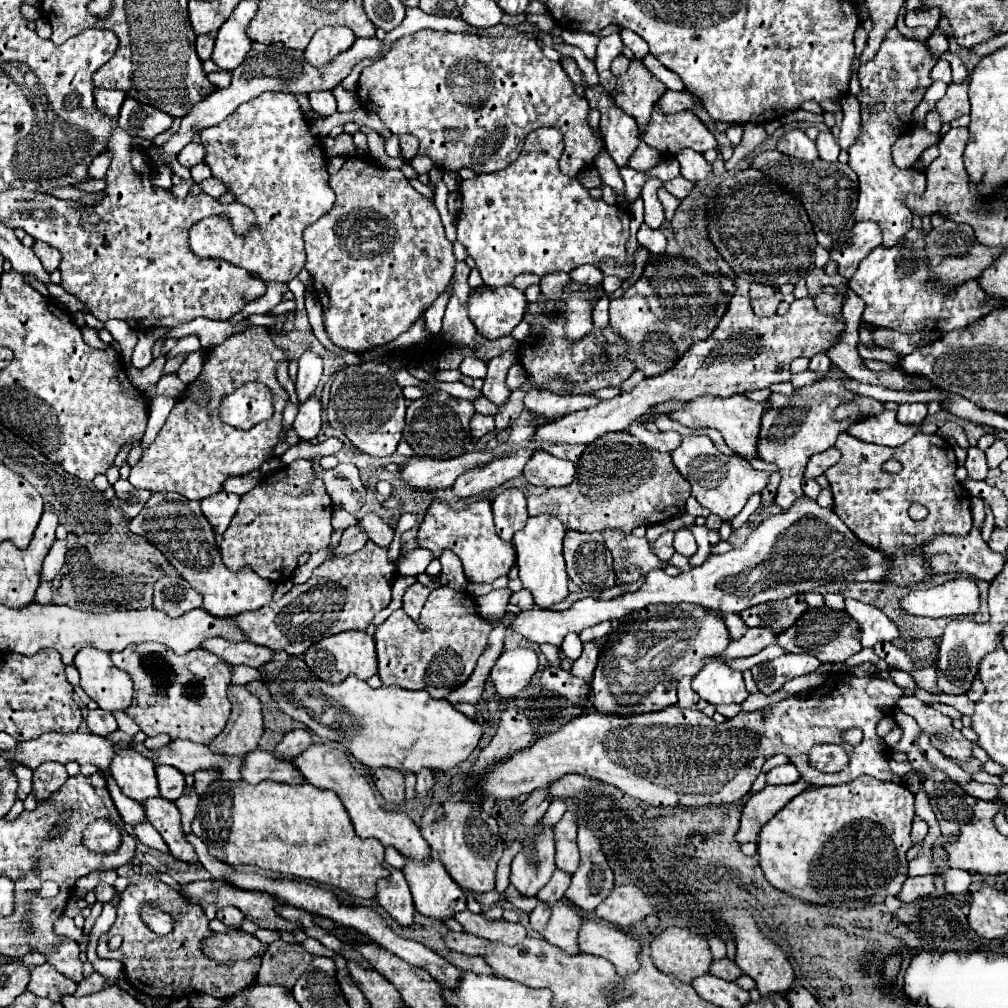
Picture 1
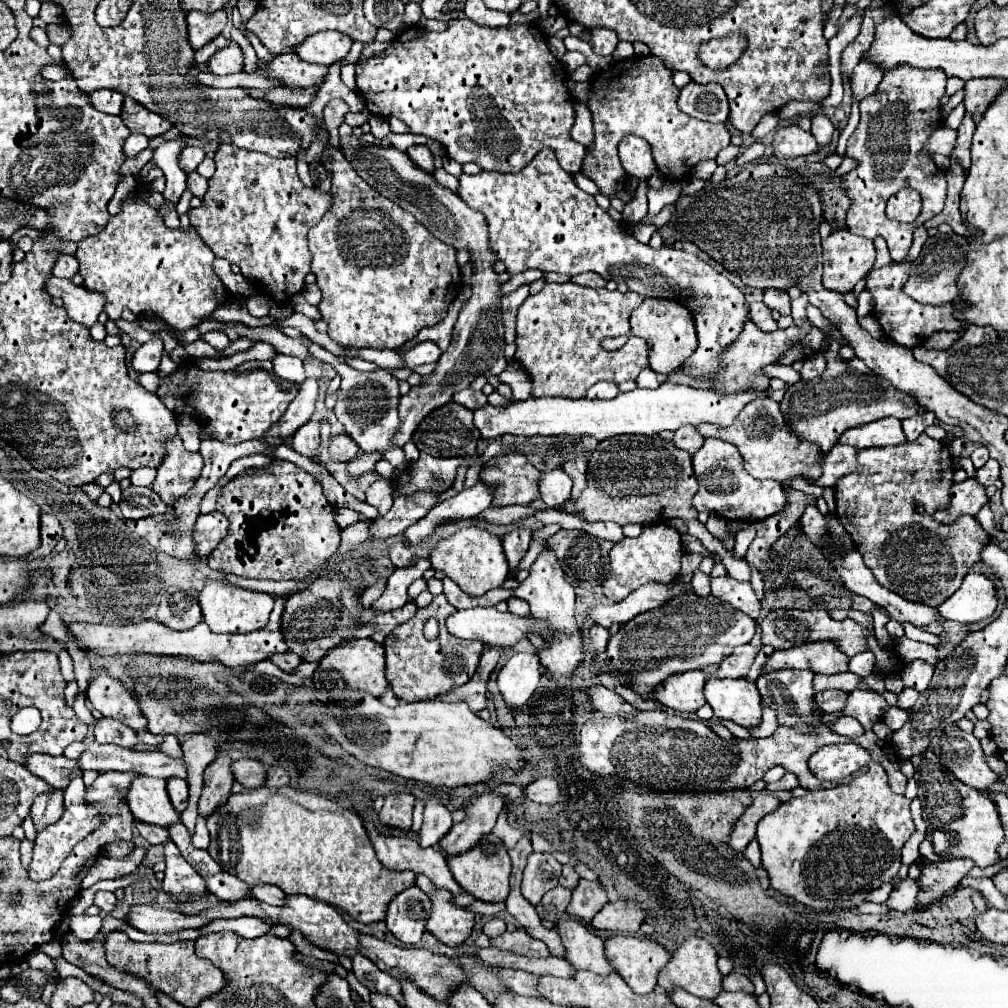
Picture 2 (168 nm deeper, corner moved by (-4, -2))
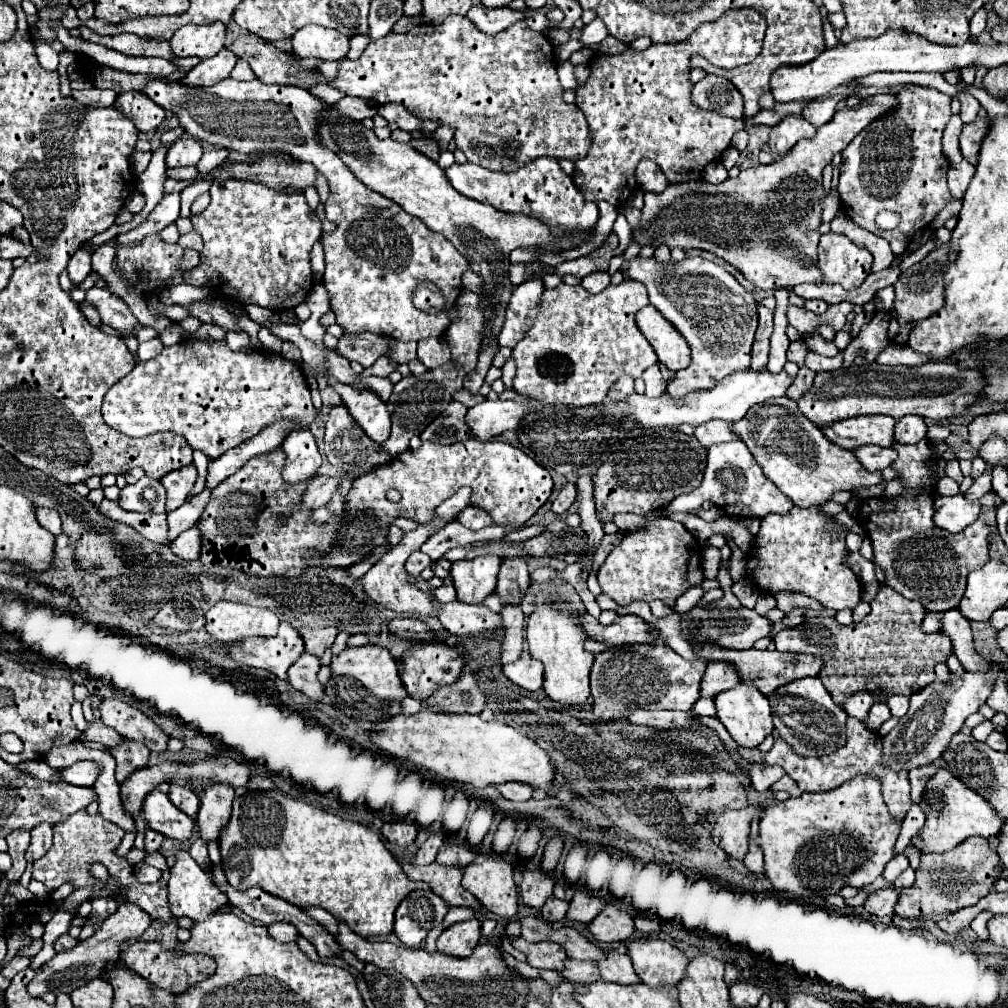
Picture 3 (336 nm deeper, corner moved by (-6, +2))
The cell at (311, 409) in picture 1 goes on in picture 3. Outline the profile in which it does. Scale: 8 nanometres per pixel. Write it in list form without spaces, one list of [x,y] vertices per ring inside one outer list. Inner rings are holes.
[[[308,429],[290,433],[290,437],[282,443],[282,451],[286,453],[286,463],[282,469],[282,479],[286,479],[286,483],[312,479],[322,463],[316,439]]]

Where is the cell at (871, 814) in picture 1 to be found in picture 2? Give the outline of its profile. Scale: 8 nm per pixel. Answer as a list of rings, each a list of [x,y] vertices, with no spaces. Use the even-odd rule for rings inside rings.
[[[872,763],[868,773],[852,779],[850,783],[846,785],[838,785],[834,789],[828,789],[828,791],[808,791],[804,797],[794,797],[786,803],[782,803],[774,813],[766,815],[760,823],[758,823],[758,843],[760,843],[760,851],[762,851],[762,867],[768,871],[768,877],[770,877],[770,885],[804,903],[806,907],[812,907],[812,909],[852,909],[856,905],[862,905],[868,901],[868,893],[876,887],[880,887],[882,883],[888,883],[896,877],[902,861],[900,861],[900,849],[902,845],[908,841],[908,837],[916,831],[916,825],[912,821],[912,815],[910,815],[910,799],[904,797],[904,795],[898,795],[898,793],[892,793],[890,785],[888,785],[888,779],[886,779],[886,771],[882,769],[882,765],[878,763]]]

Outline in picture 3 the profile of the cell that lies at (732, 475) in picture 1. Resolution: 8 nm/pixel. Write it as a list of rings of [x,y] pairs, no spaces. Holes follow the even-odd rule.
[[[738,439],[738,441],[728,441],[728,443],[718,443],[708,449],[708,465],[704,473],[704,481],[696,491],[690,491],[688,495],[676,497],[666,511],[676,513],[684,511],[690,513],[692,509],[698,509],[702,501],[712,501],[716,507],[724,509],[726,515],[732,517],[758,517],[762,519],[768,513],[788,513],[792,509],[792,501],[780,493],[780,489],[762,473],[762,467],[754,461],[750,455],[748,447]]]

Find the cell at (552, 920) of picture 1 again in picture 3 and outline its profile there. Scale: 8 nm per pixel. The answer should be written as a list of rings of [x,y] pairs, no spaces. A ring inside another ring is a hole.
[[[608,951],[608,959],[598,961],[598,967],[600,967],[600,973],[602,973],[604,981],[612,981],[612,983],[620,983],[620,985],[640,983],[640,977],[636,975],[628,955]]]

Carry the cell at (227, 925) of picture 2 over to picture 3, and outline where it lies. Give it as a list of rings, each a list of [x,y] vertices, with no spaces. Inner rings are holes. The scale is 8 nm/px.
[[[272,923],[272,925],[268,925],[268,931],[270,931],[270,935],[276,939],[276,941],[280,941],[280,943],[288,943],[288,941],[296,941],[298,939],[298,929],[294,927],[294,925],[290,925],[290,923]]]

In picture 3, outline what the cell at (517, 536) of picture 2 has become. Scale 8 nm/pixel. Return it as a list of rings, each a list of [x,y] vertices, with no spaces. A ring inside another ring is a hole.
[[[514,557],[504,559],[498,575],[498,587],[496,593],[504,607],[508,605],[520,605],[522,593],[530,587],[530,573],[526,565],[526,557]]]

